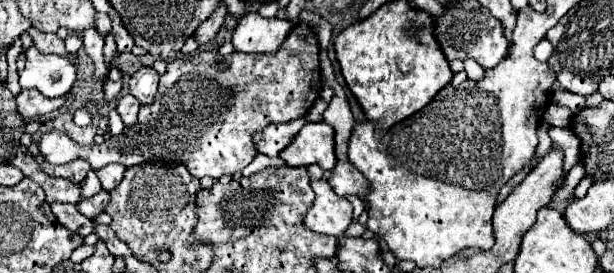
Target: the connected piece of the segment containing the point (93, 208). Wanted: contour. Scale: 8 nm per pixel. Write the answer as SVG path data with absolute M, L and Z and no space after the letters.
M100 190L98 194L94 194L94 196L78 202L78 210L80 210L84 216L88 216L90 220L94 220L100 212L104 212L104 208L106 208L108 202L110 202L110 194L108 194L106 190Z

